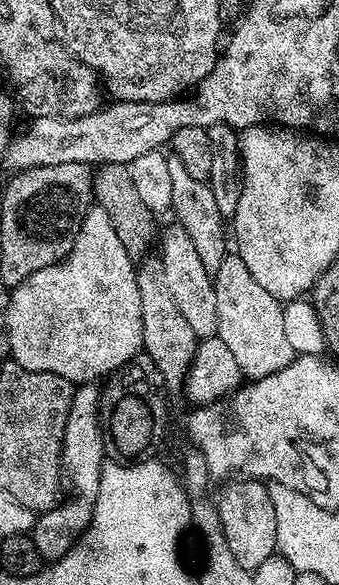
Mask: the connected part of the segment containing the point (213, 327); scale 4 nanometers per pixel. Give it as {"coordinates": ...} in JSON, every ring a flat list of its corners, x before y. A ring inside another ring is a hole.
{"coordinates":[[171,223,166,230,161,230,162,257,160,264,164,283,168,291,172,291,172,299,176,299,176,307,180,307,180,315,192,327,195,338,203,339,213,337,217,334,217,313,216,313,216,291,214,290,214,278,212,274,200,263,200,255,193,245,192,239,188,239,188,231,177,223]]}

